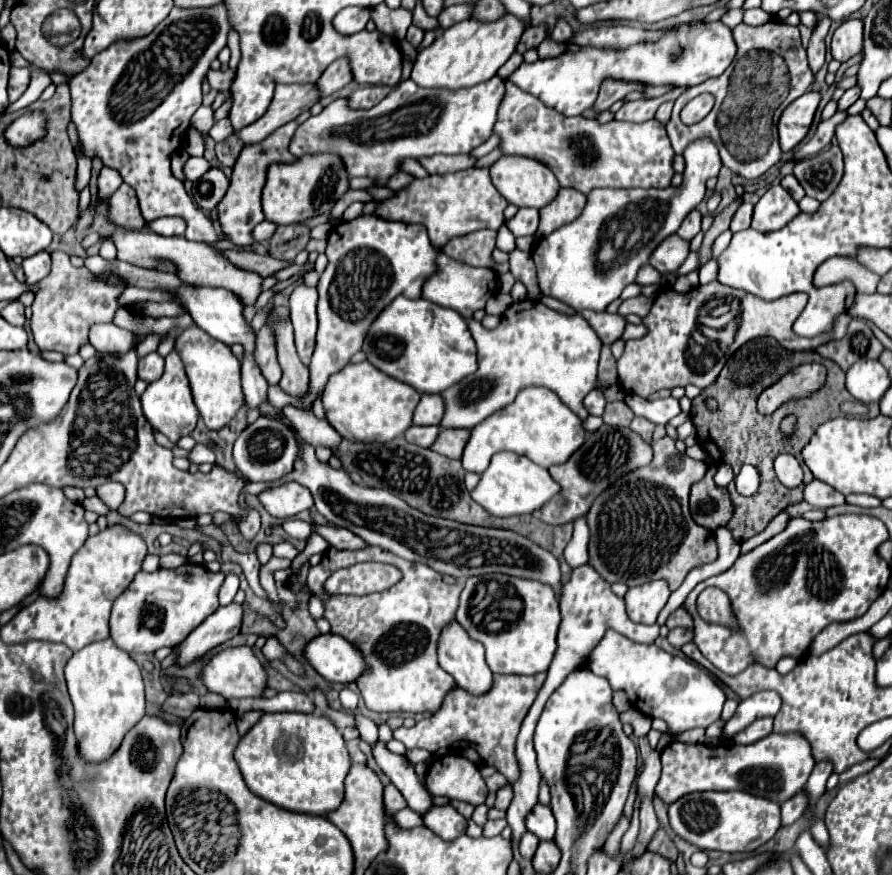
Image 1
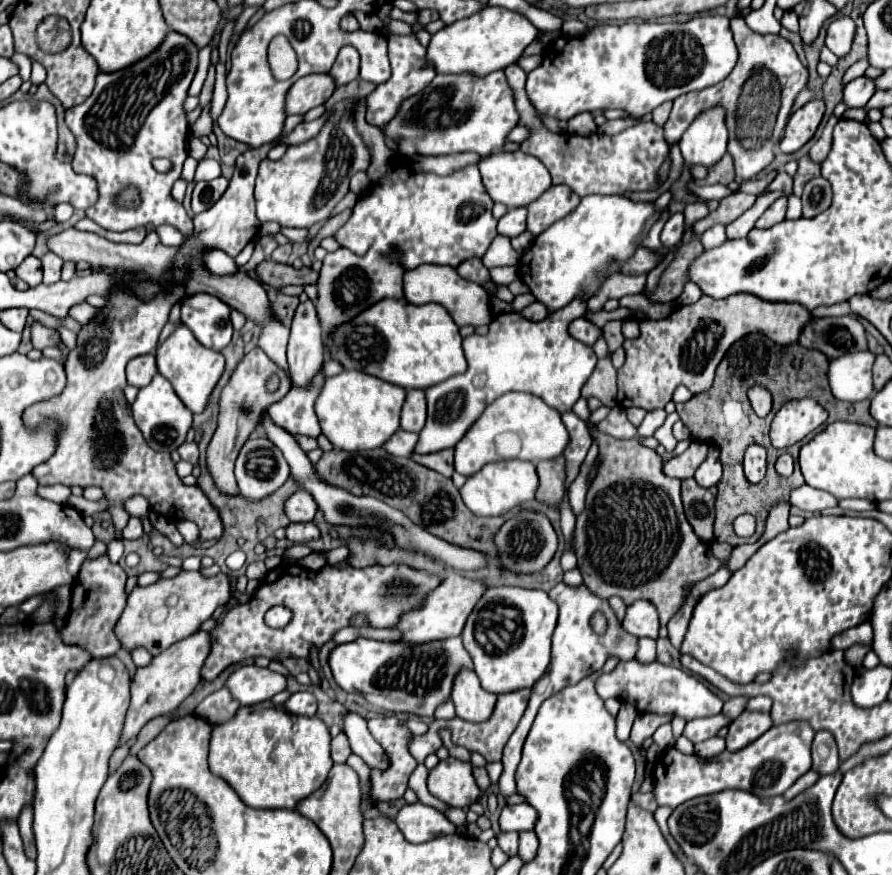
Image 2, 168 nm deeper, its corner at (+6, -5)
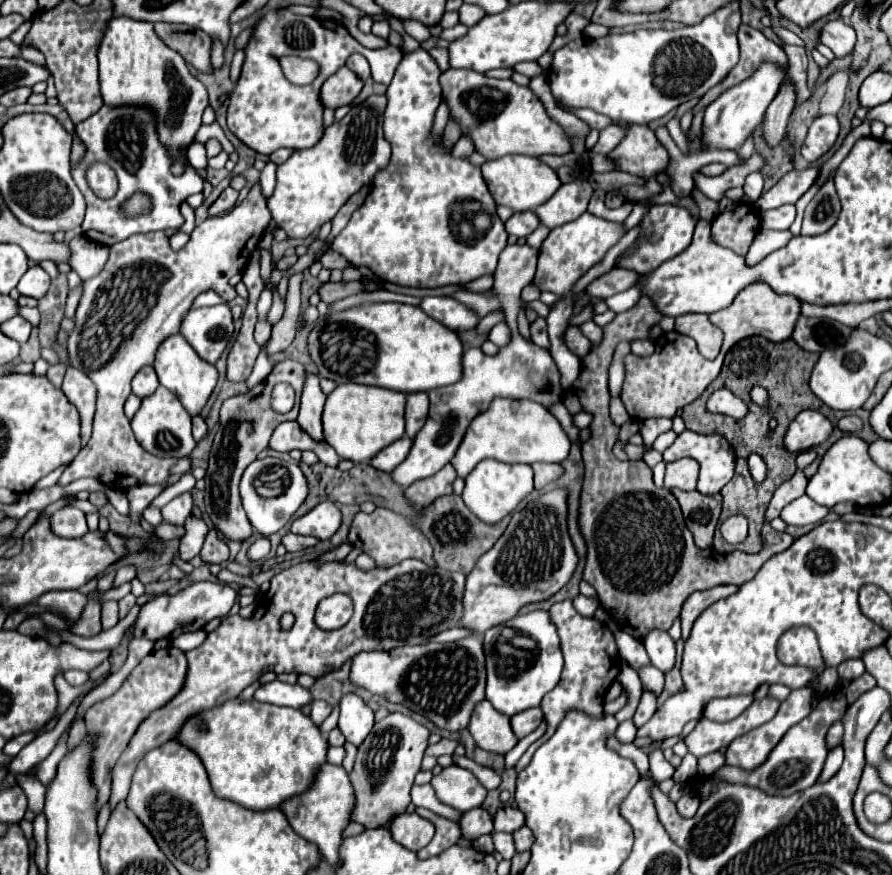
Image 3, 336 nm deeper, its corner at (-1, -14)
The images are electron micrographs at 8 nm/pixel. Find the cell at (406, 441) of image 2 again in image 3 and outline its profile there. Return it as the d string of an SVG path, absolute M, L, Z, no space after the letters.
M403 436L397 442L393 442L391 446L387 446L385 450L381 450L377 456L373 456L373 460L369 464L373 464L373 468L377 468L377 470L393 472L393 468L397 468L409 454L411 444L413 444L413 440Z

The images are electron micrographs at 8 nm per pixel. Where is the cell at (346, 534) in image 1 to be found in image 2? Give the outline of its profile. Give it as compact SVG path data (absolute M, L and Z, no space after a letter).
M312 521L290 523L286 527L286 539L296 541L296 543L310 543L310 541L320 539L320 529Z

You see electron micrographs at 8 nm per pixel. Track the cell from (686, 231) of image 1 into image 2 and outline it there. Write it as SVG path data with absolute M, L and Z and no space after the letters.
M674 213L670 215L670 219L666 221L664 229L662 229L662 245L664 247L674 247L680 243L682 239L682 233L684 233L684 215L682 213Z

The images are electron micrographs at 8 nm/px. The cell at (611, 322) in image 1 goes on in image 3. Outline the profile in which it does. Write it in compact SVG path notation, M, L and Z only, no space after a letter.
M569 326L565 330L565 344L579 358L581 356L587 356L587 352L591 350L591 342L581 334L581 330L577 326Z

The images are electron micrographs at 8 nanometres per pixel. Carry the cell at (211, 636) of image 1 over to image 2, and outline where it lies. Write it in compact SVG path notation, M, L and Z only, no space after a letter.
M196 631L194 635L170 645L168 651L156 655L148 667L140 667L136 671L136 677L132 679L132 703L126 715L122 743L134 737L150 719L172 713L192 693L192 689L200 679L200 671L210 649L212 649L212 635L208 631Z

